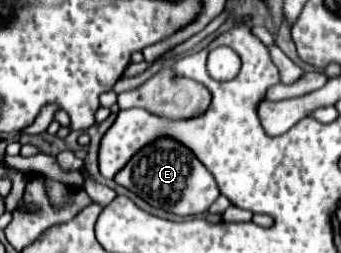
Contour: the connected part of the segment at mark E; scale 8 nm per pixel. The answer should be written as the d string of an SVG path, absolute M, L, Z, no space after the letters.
M160 139L136 153L128 165L116 173L114 181L142 197L148 205L160 207L180 217L200 215L218 199L220 191L210 171L182 145L172 139Z

